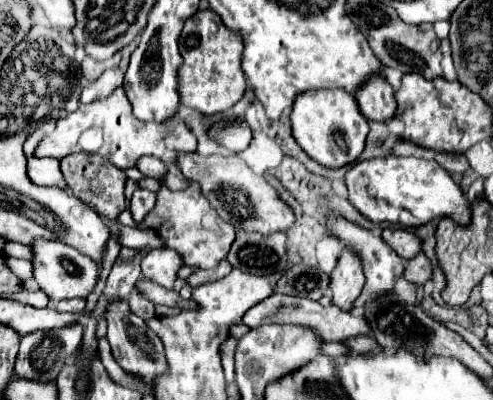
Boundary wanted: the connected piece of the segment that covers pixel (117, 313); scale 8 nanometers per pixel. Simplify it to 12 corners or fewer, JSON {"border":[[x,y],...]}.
{"border":[[127,302],[105,314],[115,362],[153,384],[169,370],[161,340]]}

